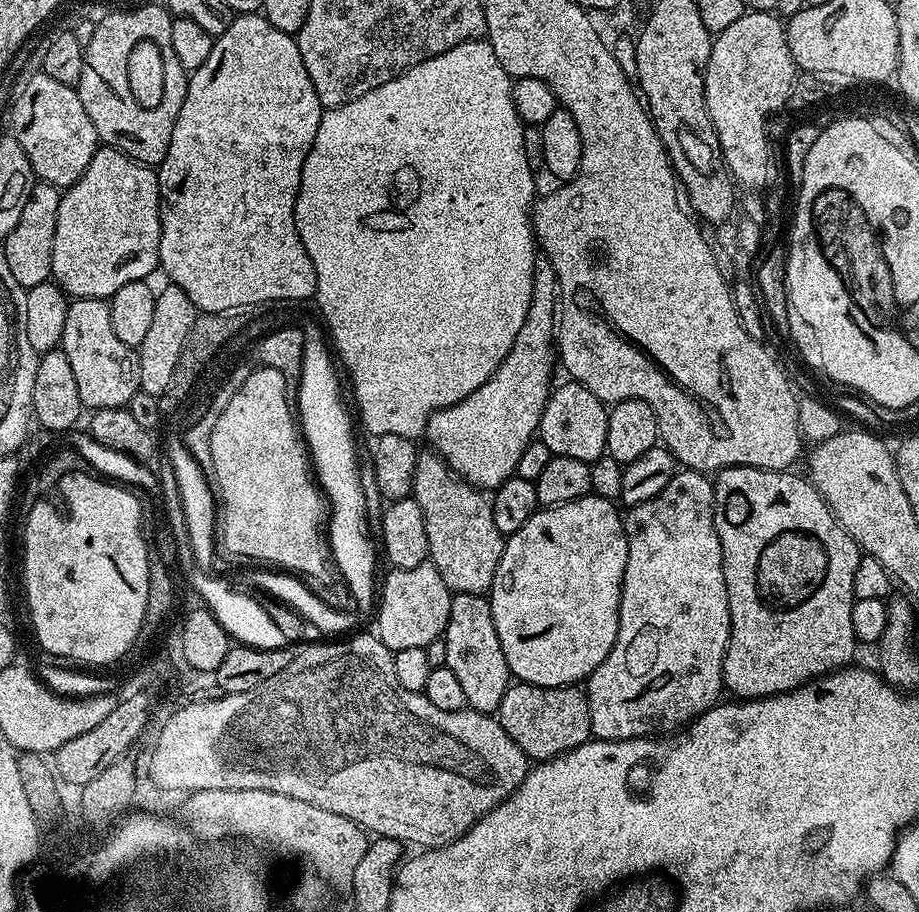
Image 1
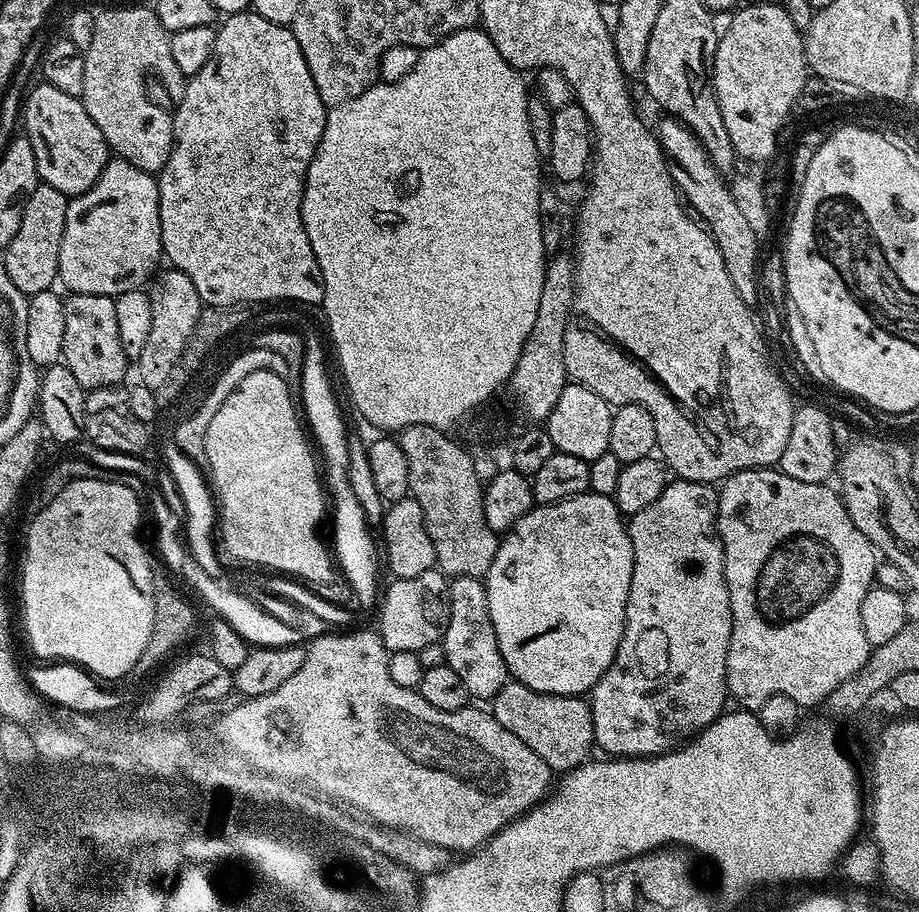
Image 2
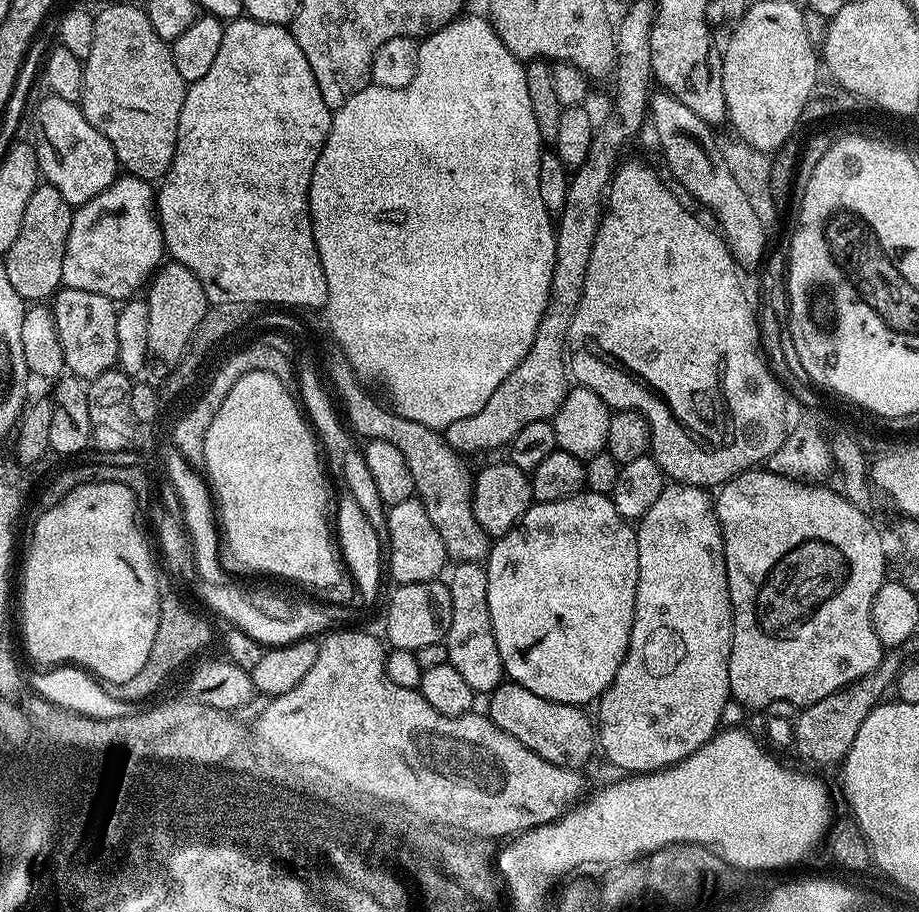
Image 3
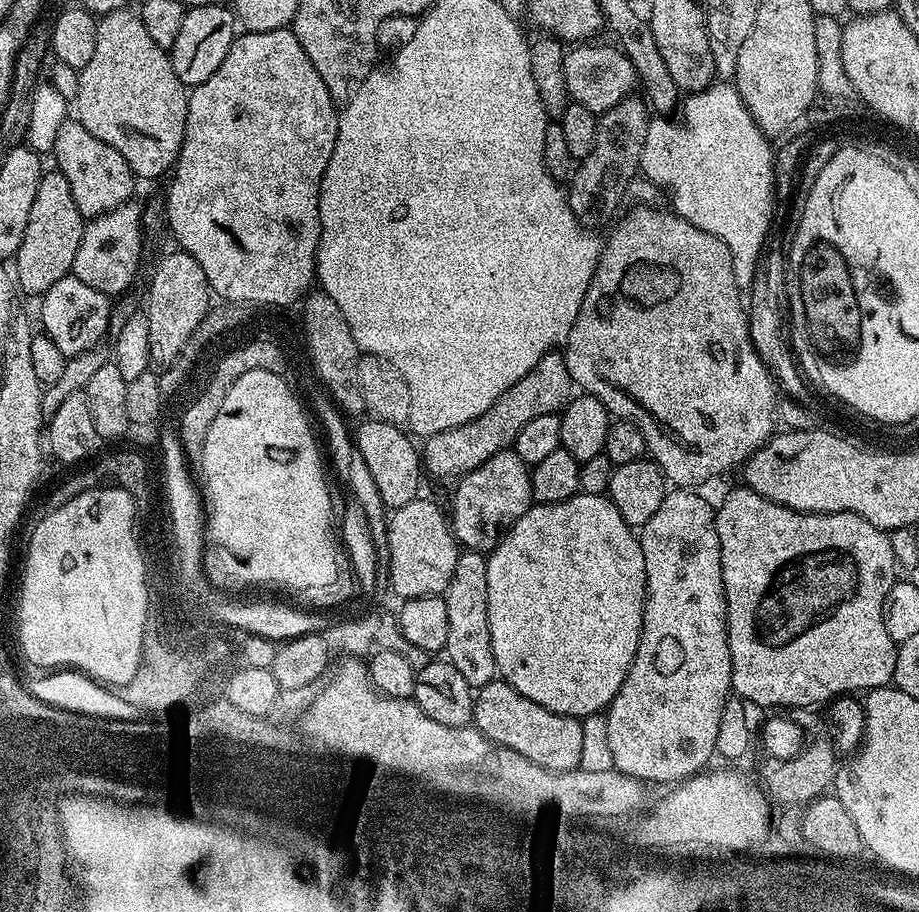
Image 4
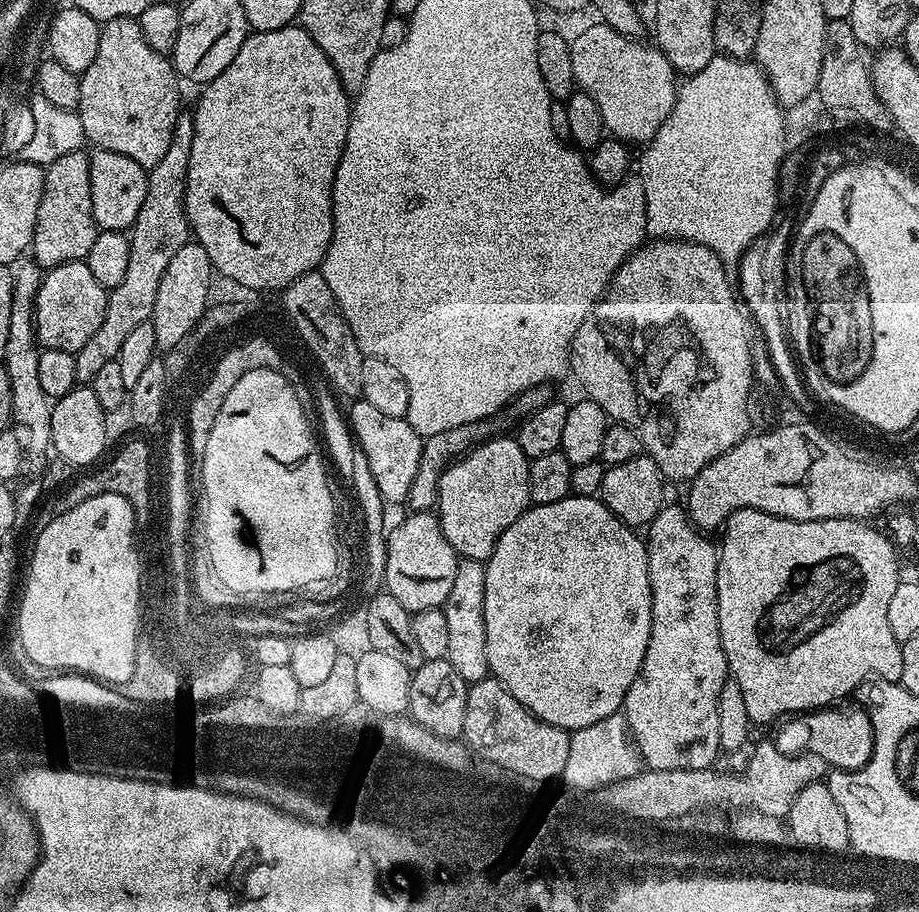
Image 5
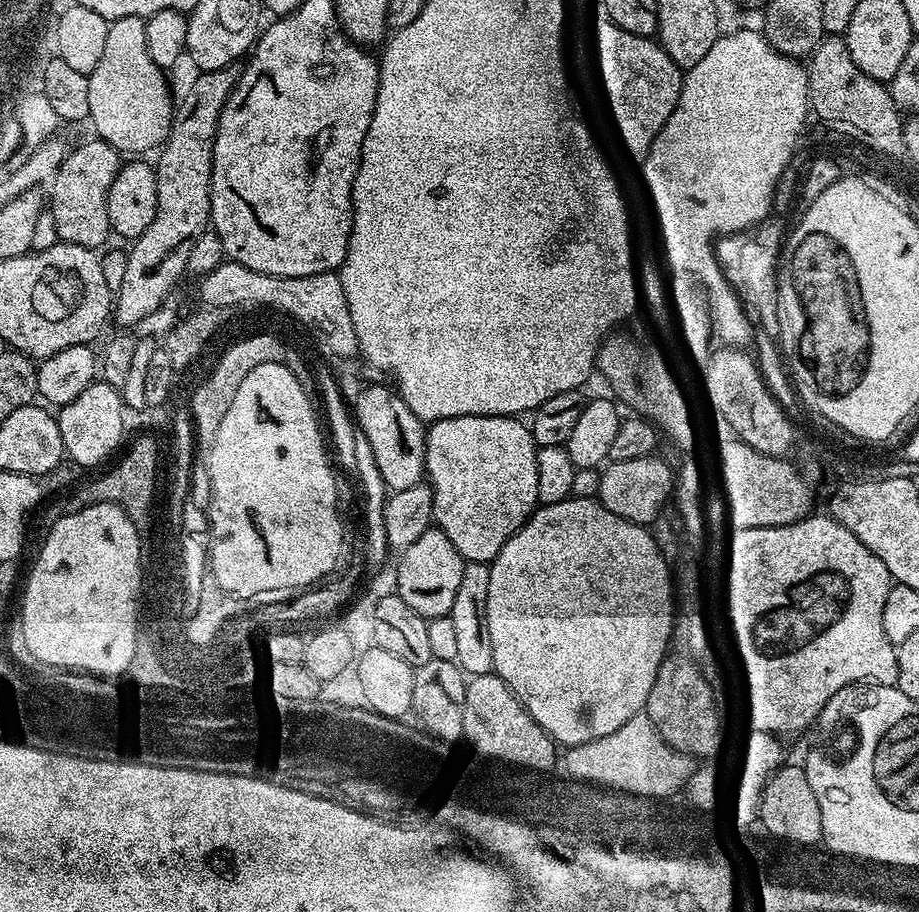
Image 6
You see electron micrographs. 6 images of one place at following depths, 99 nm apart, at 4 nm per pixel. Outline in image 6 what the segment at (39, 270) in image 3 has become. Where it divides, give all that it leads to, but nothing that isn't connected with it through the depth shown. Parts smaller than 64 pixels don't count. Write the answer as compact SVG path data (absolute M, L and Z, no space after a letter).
M91 138L85 144L73 147L65 156L62 166L52 176L52 205L50 211L54 218L57 241L100 250L105 247L110 229L108 226L108 190L120 172L121 153L112 148L105 140Z

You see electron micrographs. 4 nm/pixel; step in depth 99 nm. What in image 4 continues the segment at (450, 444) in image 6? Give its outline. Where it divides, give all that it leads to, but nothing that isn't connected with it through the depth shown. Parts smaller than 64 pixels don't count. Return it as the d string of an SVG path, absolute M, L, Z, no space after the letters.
M505 450L494 454L494 458L482 462L482 466L478 466L467 472L466 475L459 477L455 481L454 487L456 487L456 493L452 496L452 512L450 508L452 532L456 536L456 543L470 552L491 553L505 532L513 524L516 524L518 518L522 518L522 514L526 514L534 503L532 499L532 474L529 465L524 464L522 458L518 458L518 454L514 450Z

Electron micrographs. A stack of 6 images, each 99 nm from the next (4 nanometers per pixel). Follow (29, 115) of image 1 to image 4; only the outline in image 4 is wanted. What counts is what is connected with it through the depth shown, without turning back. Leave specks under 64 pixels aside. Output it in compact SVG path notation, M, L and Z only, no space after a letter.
M68 118L64 121L50 152L52 156L56 155L55 167L66 178L66 182L70 182L74 206L78 206L85 218L101 216L133 199L134 177L126 158L122 158L114 146L106 146L102 138L94 138L94 134L90 134L90 130L86 130L79 120Z

